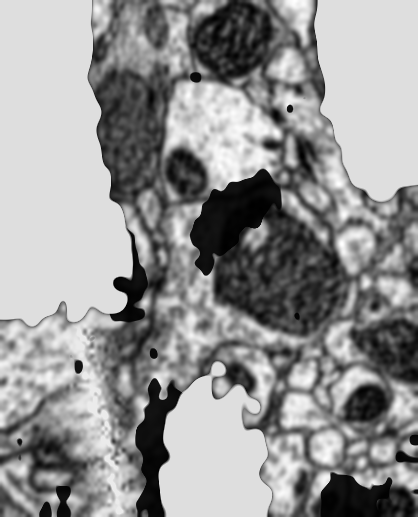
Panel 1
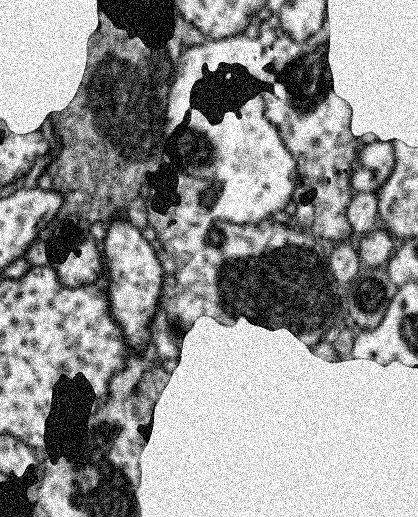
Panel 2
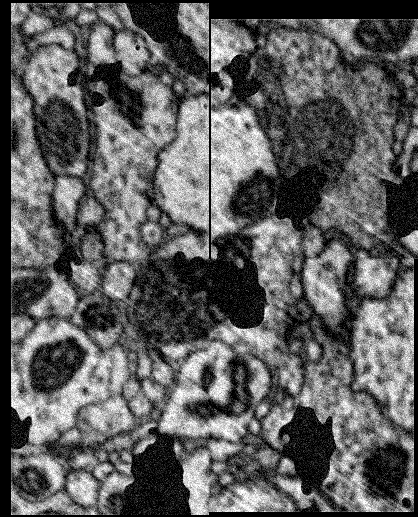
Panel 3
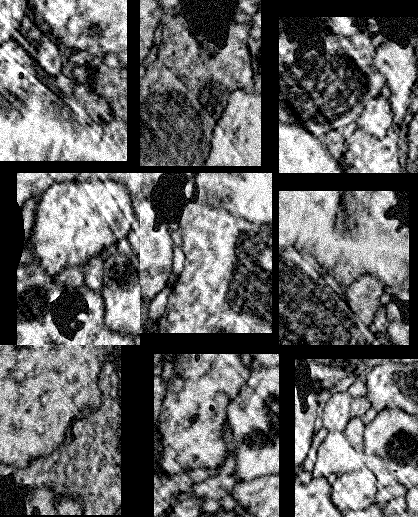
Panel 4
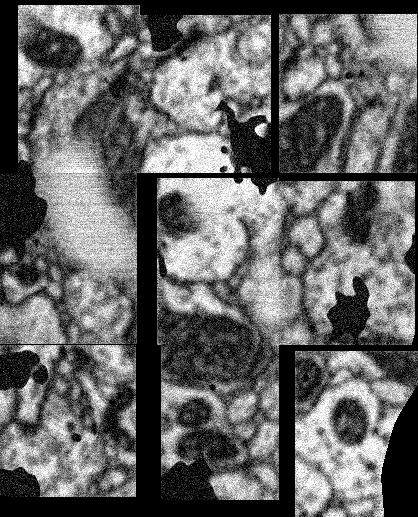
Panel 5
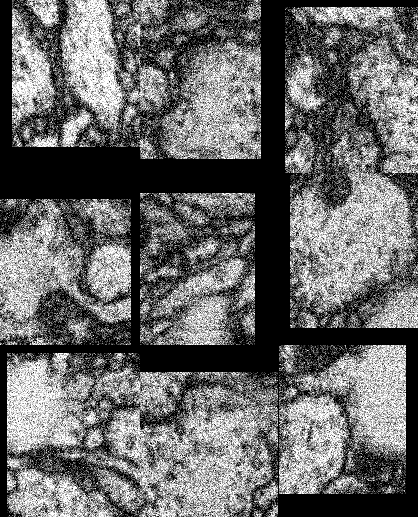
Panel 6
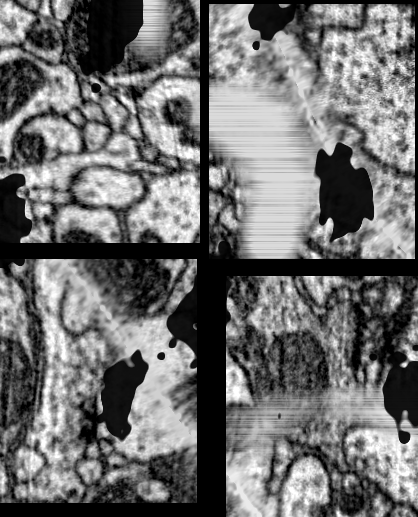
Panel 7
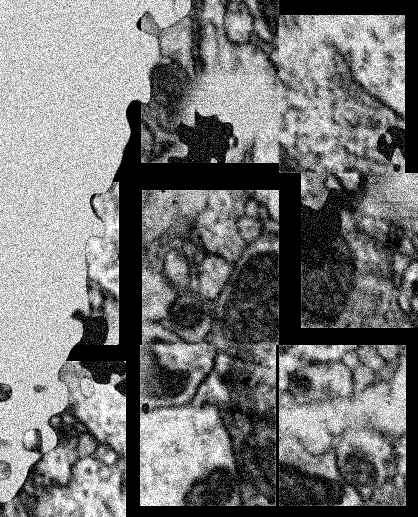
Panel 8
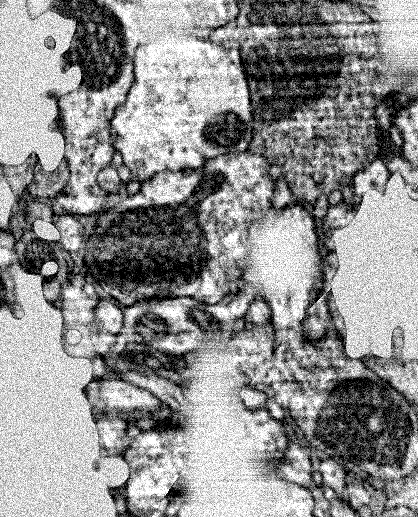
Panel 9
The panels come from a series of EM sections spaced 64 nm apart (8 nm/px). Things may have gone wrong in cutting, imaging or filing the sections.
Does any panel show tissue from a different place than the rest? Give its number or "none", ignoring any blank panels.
6

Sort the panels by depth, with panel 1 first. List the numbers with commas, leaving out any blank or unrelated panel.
1, 4, 7, 8, 3, 2, 5, 9

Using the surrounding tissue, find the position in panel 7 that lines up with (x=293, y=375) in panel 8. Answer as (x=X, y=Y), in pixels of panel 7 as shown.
(x=20, y=139)

